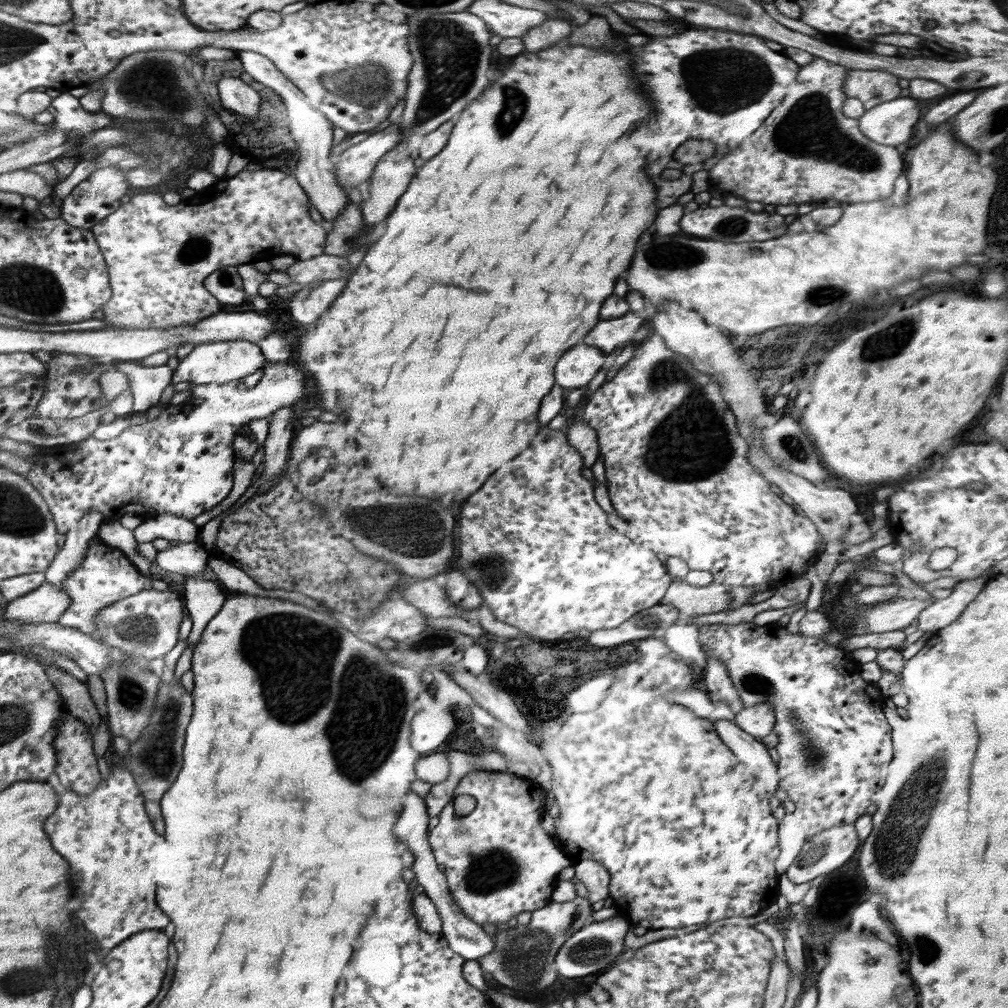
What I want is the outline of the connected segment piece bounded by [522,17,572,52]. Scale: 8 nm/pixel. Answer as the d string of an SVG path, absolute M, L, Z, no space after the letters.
M548 18L544 21L542 26L536 26L534 30L528 30L526 36L522 36L524 40L524 48L528 52L536 52L542 50L546 46L552 46L556 42L560 42L562 38L566 38L570 34L572 26L564 20L552 20Z

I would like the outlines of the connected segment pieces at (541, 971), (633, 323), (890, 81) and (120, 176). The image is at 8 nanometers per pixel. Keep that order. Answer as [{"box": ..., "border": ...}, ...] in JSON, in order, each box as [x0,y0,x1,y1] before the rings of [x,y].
[{"box":[477,897,592,992],"border":[[[580,897],[568,902],[552,901],[540,910],[534,910],[528,924],[517,924],[508,930],[499,931],[493,938],[494,948],[477,958],[479,965],[488,977],[496,979],[502,986],[522,992],[544,992],[556,982],[558,976],[555,958],[561,944],[577,933],[583,926],[590,924],[592,902],[589,897]]]},{"box":[582,312,644,356],"border":[[[627,312],[624,316],[612,320],[602,320],[590,330],[590,334],[582,342],[599,348],[607,356],[633,342],[634,335],[642,326],[642,322],[644,320],[632,312]]]},{"box":[843,70,900,110],"border":[[[851,70],[845,78],[843,89],[847,97],[858,98],[866,110],[900,97],[898,78],[894,74],[886,76],[883,70]]]},{"box":[61,166,131,230],"border":[[[115,166],[95,170],[88,178],[78,184],[70,194],[63,196],[61,218],[74,228],[91,230],[98,222],[106,219],[106,216],[114,213],[122,206],[121,198],[131,187],[125,179],[125,174],[126,171]]]}]

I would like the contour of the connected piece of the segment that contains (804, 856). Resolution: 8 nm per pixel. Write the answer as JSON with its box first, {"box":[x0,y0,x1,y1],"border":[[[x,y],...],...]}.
{"box":[785,824,861,884],"border":[[[840,824],[826,829],[804,843],[785,875],[794,884],[810,883],[817,876],[844,866],[861,846],[855,825]]]}

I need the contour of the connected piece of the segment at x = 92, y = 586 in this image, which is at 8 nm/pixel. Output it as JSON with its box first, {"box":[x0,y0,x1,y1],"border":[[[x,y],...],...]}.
{"box":[57,536,146,639],"border":[[[98,536],[91,538],[78,568],[67,574],[58,584],[69,595],[71,601],[69,608],[61,614],[57,622],[64,626],[75,627],[84,634],[98,639],[101,638],[97,634],[95,618],[99,611],[107,608],[113,602],[141,592],[144,590],[144,580],[146,580],[138,572],[134,562],[130,558],[126,558],[126,554],[124,554],[124,562],[122,562],[122,558],[104,558],[104,554],[108,554],[108,550],[110,550],[110,545],[102,542]]]}

